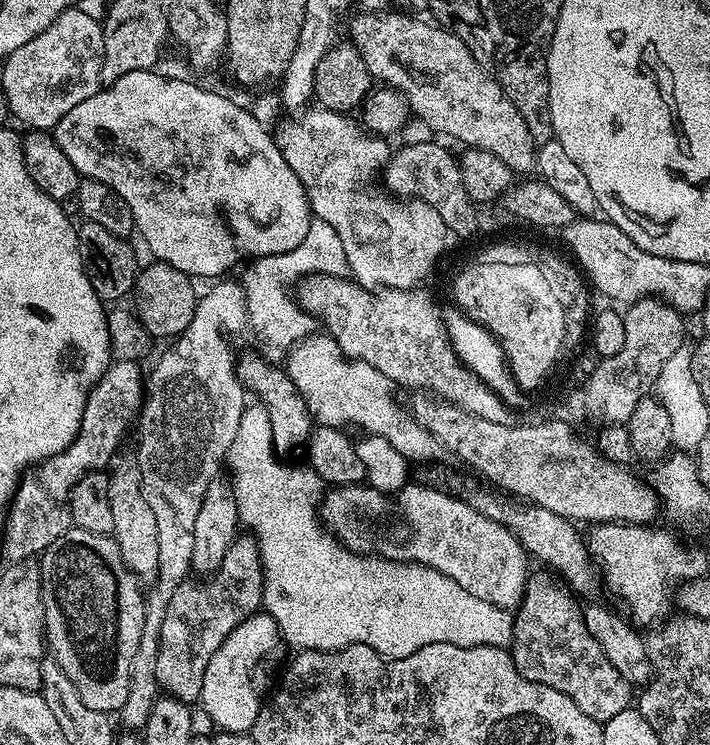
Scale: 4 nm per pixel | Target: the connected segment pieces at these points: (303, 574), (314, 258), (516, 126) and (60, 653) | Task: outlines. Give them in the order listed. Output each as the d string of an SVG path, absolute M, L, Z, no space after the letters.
M260 402L249 403L245 407L240 425L238 426L238 434L234 438L234 442L230 446L226 457L226 468L232 471L230 483L232 493L236 499L238 506L238 514L240 515L240 523L254 537L256 544L260 548L260 565L264 568L264 599L262 601L263 611L274 618L274 622L278 626L280 635L285 645L291 646L296 650L311 650L313 652L335 652L338 648L345 648L351 644L365 644L380 653L385 658L393 660L401 660L404 656L409 656L418 651L422 646L430 646L434 642L446 642L454 646L462 646L469 648L470 646L482 646L489 644L495 648L502 648L511 645L512 642L512 622L514 619L511 611L494 606L490 602L486 602L482 598L474 598L474 594L470 594L466 590L462 590L462 586L458 586L458 582L454 582L448 576L443 576L438 570L427 568L424 564L413 564L407 560L389 560L379 554L371 554L372 556L364 556L368 554L357 554L355 551L347 552L343 543L337 542L322 527L321 521L318 519L318 505L322 500L322 481L318 478L318 474L314 474L311 468L301 466L301 468L291 468L288 464L280 464L281 457L278 455L277 449L272 443L272 431L270 430L270 414L264 409L264 405Z
M313 217L309 221L306 236L294 250L286 254L255 257L249 264L240 278L244 289L246 318L249 318L253 332L262 342L259 351L269 361L278 362L293 345L311 335L316 327L315 317L305 312L285 287L287 284L295 285L305 275L345 277L349 273L345 250L338 232L328 222Z
M407 11L404 12L360 12L348 24L348 32L350 43L357 52L364 58L364 65L368 68L368 72L372 75L373 81L382 83L391 91L400 93L404 98L405 105L410 109L413 117L417 116L424 124L429 124L436 132L445 132L448 136L453 136L456 140L461 140L461 145L469 148L477 148L478 150L490 150L490 154L494 154L494 158L502 158L502 162L506 162L506 166L513 172L513 174L520 174L520 172L533 171L536 168L536 153L537 147L532 136L526 130L526 122L522 122L522 114L518 114L518 110L514 106L514 102L510 102L510 98L506 98L506 94L502 90L499 82L492 79L488 72L476 61L470 54L470 50L466 46L466 42L462 42L462 38L458 38L446 28L441 28L435 22L429 22L427 19L415 20Z
M75 526L61 531L60 536L44 552L39 553L40 581L42 582L42 606L44 607L44 635L51 659L62 666L66 678L74 682L82 702L90 710L119 713L130 694L130 662L138 651L144 625L145 593L140 593L141 581L124 564L112 536L95 536Z

